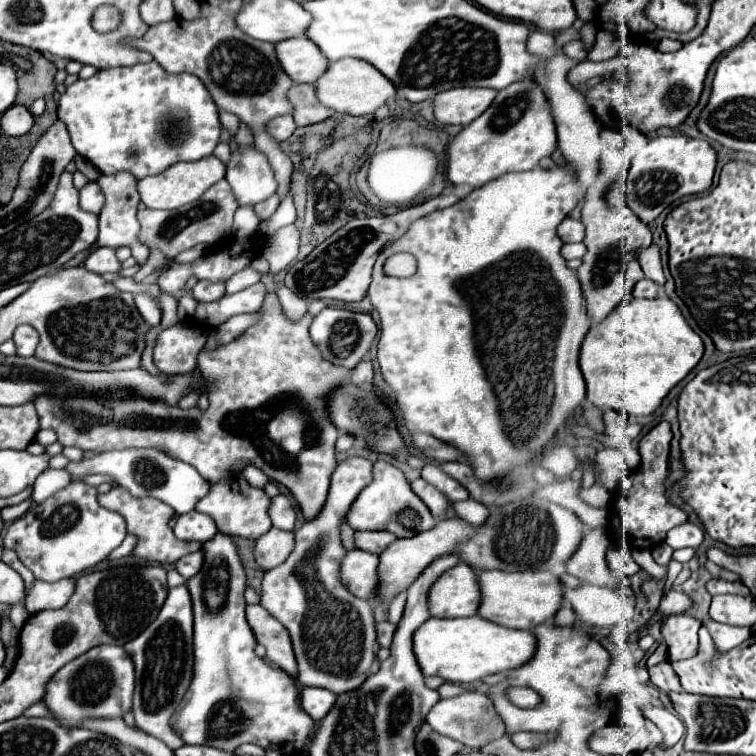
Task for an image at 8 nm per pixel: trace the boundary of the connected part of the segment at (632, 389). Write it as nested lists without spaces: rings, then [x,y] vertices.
[[[629,299],[621,303],[609,317],[593,325],[583,339],[579,365],[587,383],[587,399],[595,407],[619,409],[633,415],[651,415],[663,397],[689,375],[703,355],[701,337],[689,327],[679,307],[671,299]]]

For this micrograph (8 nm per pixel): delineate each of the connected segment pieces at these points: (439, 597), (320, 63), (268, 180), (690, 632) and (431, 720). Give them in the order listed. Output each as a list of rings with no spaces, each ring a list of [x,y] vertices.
[[[457,563],[445,571],[429,593],[429,611],[433,617],[469,617],[477,613],[481,591],[475,571]]]
[[[307,37],[285,39],[275,45],[281,65],[295,83],[315,83],[331,65],[321,49]]]
[[[237,145],[227,163],[227,175],[239,205],[257,205],[277,191],[277,181],[267,157],[255,147]]]
[[[671,615],[663,625],[663,639],[669,647],[671,661],[681,661],[697,655],[698,631],[701,621],[691,615]]]
[[[465,691],[457,697],[441,699],[439,703],[433,705],[433,709],[425,717],[425,721],[429,725],[433,725],[433,729],[437,729],[437,733],[453,737],[471,749],[481,749],[489,741],[495,741],[505,735],[505,725],[495,711],[493,699],[487,693],[479,693],[479,691]]]

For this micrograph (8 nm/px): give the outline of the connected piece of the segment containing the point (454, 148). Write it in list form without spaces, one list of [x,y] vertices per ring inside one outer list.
[[[525,79],[501,89],[493,105],[449,143],[447,179],[453,185],[465,183],[481,187],[503,173],[535,169],[537,163],[555,149],[557,135],[551,107],[545,101],[541,85],[537,85],[535,79]]]

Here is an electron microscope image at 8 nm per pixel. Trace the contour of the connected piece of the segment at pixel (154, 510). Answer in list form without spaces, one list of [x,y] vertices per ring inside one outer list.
[[[115,485],[109,493],[99,495],[99,503],[105,509],[117,511],[117,513],[121,513],[125,517],[127,533],[137,537],[137,545],[135,545],[135,549],[131,553],[133,557],[141,557],[147,563],[171,565],[177,559],[181,559],[181,557],[201,549],[201,543],[197,543],[197,541],[179,541],[175,537],[173,529],[161,529],[161,525],[169,525],[169,519],[173,517],[173,509],[169,505],[165,505],[163,501],[159,501],[159,499],[153,499],[153,497],[133,497],[127,489]]]

